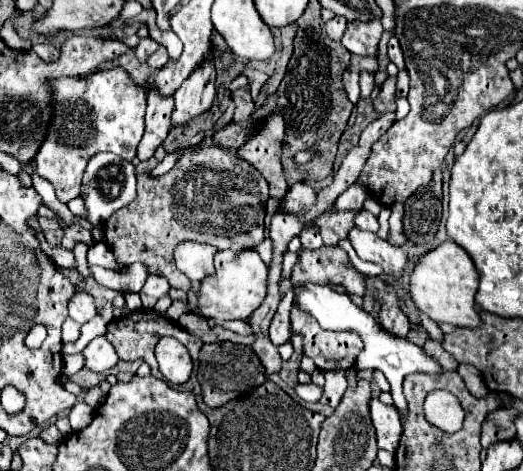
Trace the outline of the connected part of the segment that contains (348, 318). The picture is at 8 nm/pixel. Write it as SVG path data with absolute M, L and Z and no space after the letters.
M307 283L299 289L293 287L293 305L299 307L301 311L307 311L309 315L313 315L323 329L329 329L329 331L357 331L361 335L361 339L365 343L365 349L357 357L355 367L357 369L379 369L387 377L387 381L391 385L393 405L397 407L397 413L399 413L401 419L403 419L403 415L407 415L407 401L405 401L403 387L401 387L403 377L409 375L409 373L415 373L415 371L443 373L439 363L435 359L427 357L421 347L409 343L407 339L399 339L399 337L393 337L391 333L383 331L381 325L369 313L365 313L361 307L357 307L347 295L339 295L339 293L335 293L333 289L329 289L325 285Z

